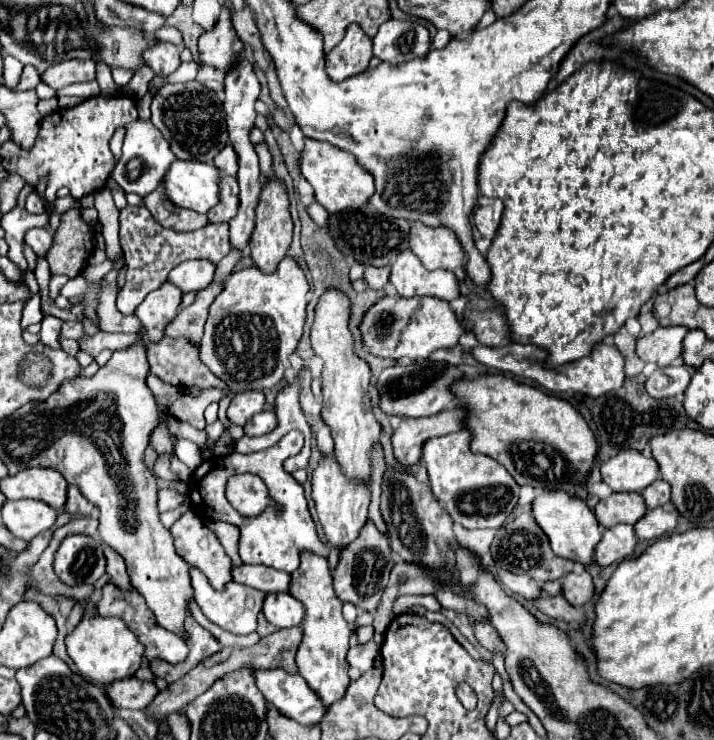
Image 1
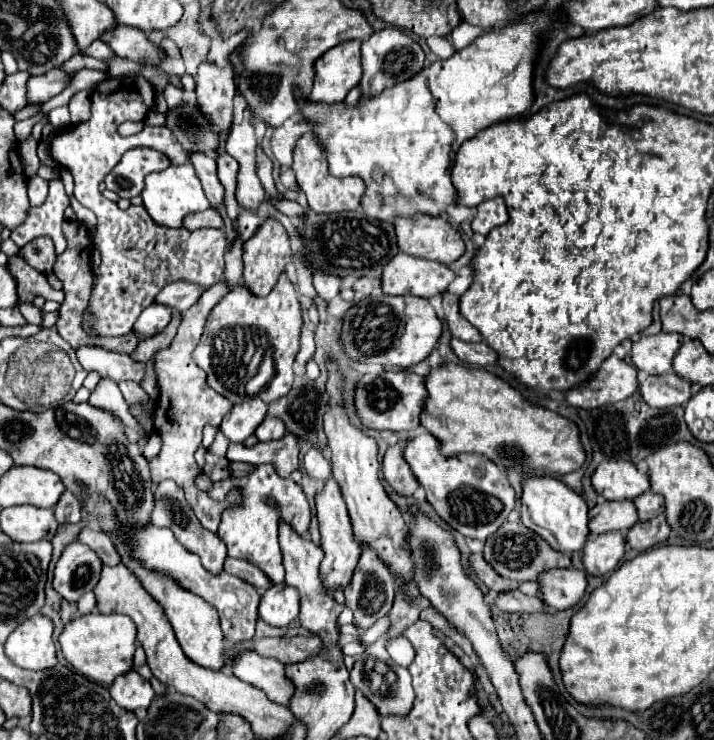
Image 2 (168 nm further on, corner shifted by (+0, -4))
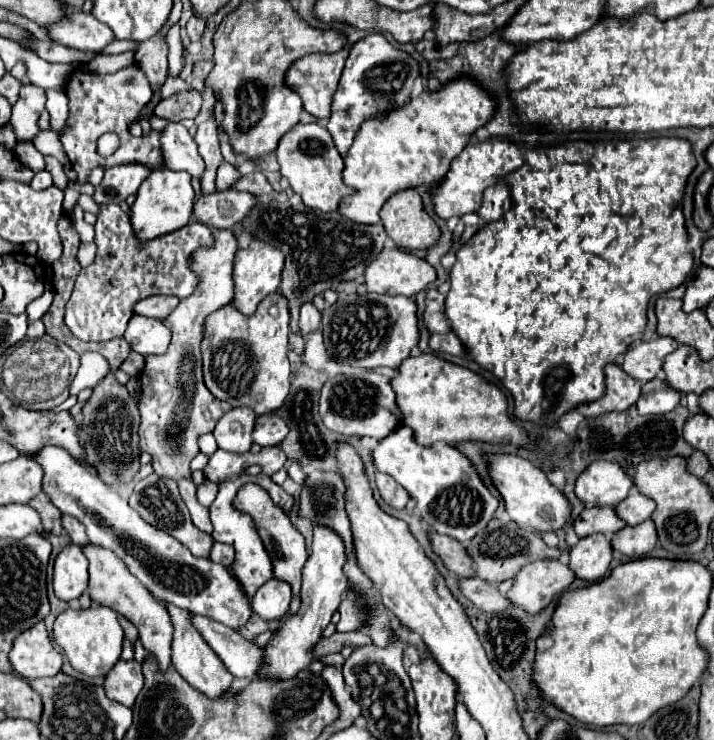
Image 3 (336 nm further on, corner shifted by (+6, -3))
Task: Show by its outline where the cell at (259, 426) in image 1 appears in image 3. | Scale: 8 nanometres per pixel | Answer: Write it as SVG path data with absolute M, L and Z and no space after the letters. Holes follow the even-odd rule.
M266 413L256 419L256 431L254 431L254 441L260 447L274 447L284 441L288 435L288 425L284 423L282 417L276 413Z

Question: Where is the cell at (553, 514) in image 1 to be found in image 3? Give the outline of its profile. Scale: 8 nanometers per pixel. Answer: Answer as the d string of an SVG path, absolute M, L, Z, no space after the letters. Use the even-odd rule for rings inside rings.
M494 453L490 455L490 461L488 461L488 473L490 473L492 485L500 491L504 499L510 519L516 521L518 525L532 527L538 533L556 531L566 525L570 517L568 499L548 481L544 471L532 465L528 459L522 459L518 455L508 455L508 453Z

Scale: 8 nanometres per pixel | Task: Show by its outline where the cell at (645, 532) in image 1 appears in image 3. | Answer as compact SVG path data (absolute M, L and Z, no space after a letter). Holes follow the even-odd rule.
M648 519L636 527L624 527L612 537L612 549L618 553L630 557L630 559L640 559L646 553L650 553L656 545L656 527Z

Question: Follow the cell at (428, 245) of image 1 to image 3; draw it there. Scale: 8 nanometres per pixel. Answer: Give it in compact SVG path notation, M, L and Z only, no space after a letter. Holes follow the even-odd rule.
M416 189L392 195L384 203L380 219L392 241L404 249L428 249L440 237L440 229L424 211L422 197Z

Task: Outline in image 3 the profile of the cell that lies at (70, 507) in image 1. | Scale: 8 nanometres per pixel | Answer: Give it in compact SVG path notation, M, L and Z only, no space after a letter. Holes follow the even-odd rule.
M44 493L36 495L36 499L32 499L30 507L34 507L42 519L42 525L44 525L44 531L48 535L60 535L62 533L62 523L60 523L60 511L48 501L48 497Z

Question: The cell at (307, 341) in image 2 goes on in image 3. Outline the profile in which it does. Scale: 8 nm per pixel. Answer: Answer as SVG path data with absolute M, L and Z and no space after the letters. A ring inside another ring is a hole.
M260 199L242 221L242 227L260 241L268 241L284 253L284 273L278 293L288 299L290 327L298 333L300 307L316 295L350 279L360 279L366 265L384 249L386 231L380 225L358 225L344 219L340 213L322 213L312 209L294 209L290 203Z

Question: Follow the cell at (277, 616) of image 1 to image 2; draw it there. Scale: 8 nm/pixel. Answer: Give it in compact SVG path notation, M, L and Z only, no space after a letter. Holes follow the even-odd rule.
M276 584L260 600L260 618L270 626L290 626L298 618L300 596L288 584Z

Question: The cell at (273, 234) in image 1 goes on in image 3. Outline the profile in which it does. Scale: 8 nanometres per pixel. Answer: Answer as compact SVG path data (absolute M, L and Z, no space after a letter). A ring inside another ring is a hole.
M252 241L248 249L240 249L234 261L234 307L244 315L254 315L258 303L276 293L280 285L280 273L284 267L284 255L264 241Z

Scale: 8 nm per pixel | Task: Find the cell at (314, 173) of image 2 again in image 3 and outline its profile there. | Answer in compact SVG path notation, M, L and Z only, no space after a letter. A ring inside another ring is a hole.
M298 123L288 135L284 135L276 149L280 173L290 181L294 193L298 193L306 207L322 213L336 211L342 197L352 195L352 187L342 181L344 161L332 143L332 135L326 127L312 123Z

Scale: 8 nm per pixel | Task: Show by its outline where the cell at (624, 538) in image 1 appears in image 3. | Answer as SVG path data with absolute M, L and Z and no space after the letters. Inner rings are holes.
M594 533L580 539L574 547L570 547L570 569L578 579L596 583L600 581L612 561L612 545L606 535Z

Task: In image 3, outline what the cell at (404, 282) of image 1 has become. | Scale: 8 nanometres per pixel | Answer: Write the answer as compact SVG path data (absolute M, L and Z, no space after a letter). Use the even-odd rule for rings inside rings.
M384 247L380 255L366 267L364 285L370 293L414 297L436 281L434 267L398 247Z

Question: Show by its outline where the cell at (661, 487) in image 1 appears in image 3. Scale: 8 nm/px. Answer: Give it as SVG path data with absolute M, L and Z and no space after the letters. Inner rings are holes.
M632 491L622 503L618 503L616 515L622 521L626 521L628 525L638 525L638 523L650 519L654 507L656 507L656 503L652 499L640 495L638 491Z

